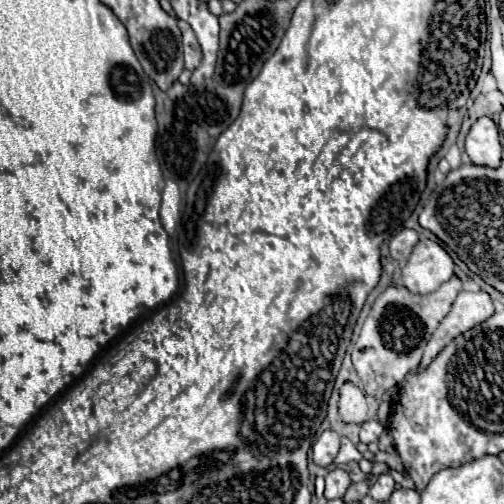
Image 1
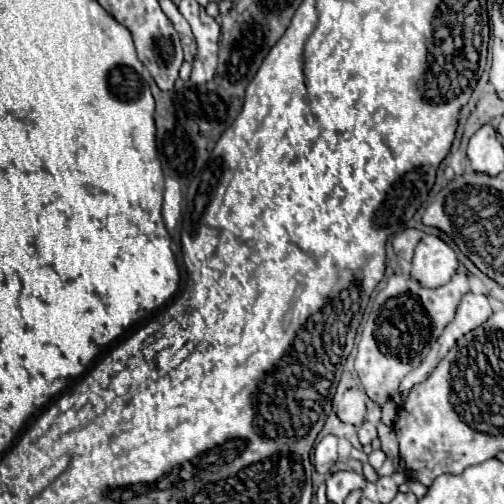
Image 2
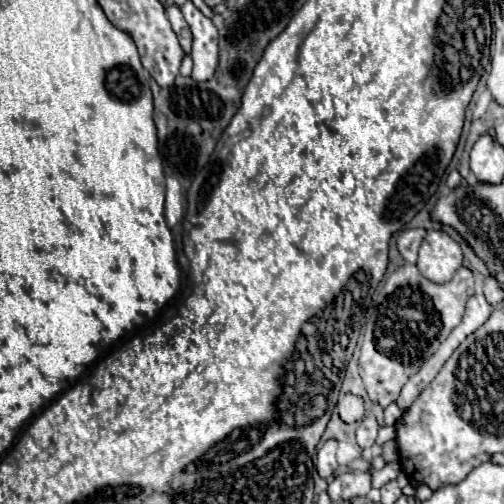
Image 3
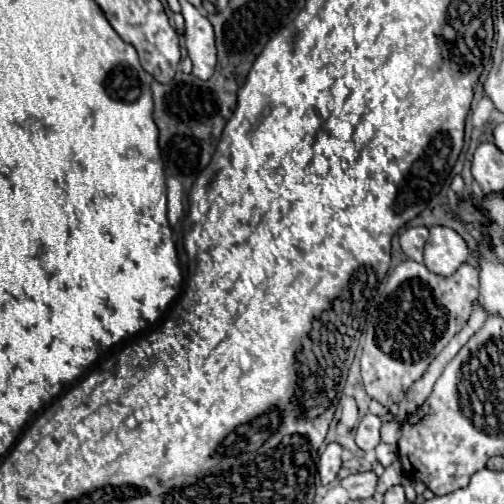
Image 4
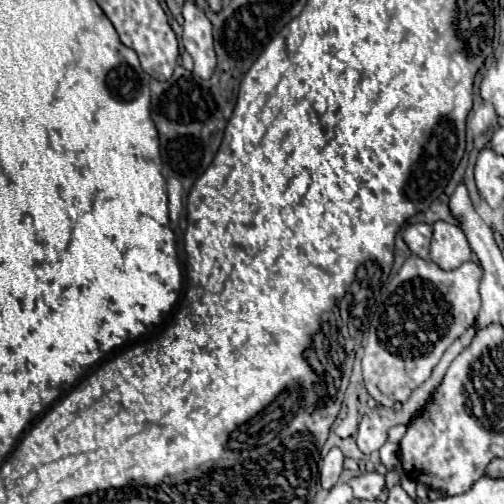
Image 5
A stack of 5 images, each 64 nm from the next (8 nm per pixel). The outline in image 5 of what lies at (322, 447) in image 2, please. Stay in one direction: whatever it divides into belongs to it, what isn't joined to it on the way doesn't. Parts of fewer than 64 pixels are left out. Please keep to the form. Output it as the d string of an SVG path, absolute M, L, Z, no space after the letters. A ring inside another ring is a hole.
M330 450L328 456L324 458L320 478L322 478L322 488L330 490L342 474L342 452L340 450Z

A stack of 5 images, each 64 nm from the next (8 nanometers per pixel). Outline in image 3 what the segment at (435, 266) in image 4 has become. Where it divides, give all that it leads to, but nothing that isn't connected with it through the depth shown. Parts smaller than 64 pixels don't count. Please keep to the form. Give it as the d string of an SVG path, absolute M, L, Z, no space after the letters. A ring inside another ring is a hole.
M430 230L420 246L416 266L432 282L448 282L462 266L464 254L460 244L442 230Z

